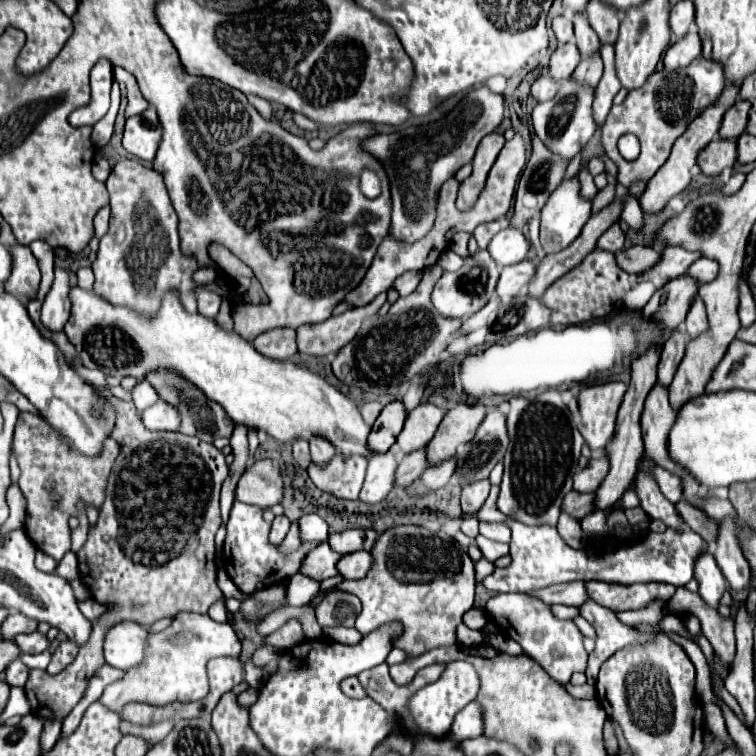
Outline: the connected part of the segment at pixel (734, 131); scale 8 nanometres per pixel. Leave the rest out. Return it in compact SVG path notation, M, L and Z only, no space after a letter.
M740 100L736 102L732 108L726 110L724 118L722 118L722 126L720 126L720 138L726 138L726 140L736 140L744 128L746 128L746 122L748 122L748 112L750 112L750 102L746 100Z

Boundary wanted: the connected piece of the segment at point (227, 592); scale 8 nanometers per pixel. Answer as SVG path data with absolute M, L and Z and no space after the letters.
M219 567L217 570L217 584L226 599L234 597L243 602L250 596L236 587L223 567Z

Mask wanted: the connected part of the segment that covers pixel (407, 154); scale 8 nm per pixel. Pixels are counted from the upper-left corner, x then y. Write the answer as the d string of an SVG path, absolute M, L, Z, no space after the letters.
M480 86L476 90L470 90L454 108L452 112L448 112L442 120L432 122L432 124L424 124L424 126L400 126L388 134L378 134L372 138L366 138L362 142L362 150L370 152L374 158L380 160L380 164L384 166L388 180L390 180L390 192L392 192L392 234L398 240L404 242L416 242L418 238L422 238L434 224L436 218L436 198L438 198L438 190L440 186L452 178L456 174L458 168L462 168L464 164L468 164L474 158L476 146L478 142L494 132L500 122L504 118L504 104L502 104L502 96L494 94L488 86Z

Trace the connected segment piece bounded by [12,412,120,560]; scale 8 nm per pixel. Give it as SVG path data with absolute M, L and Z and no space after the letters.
M20 412L14 432L14 446L18 464L20 464L20 488L28 500L26 506L26 532L36 544L36 548L50 554L54 560L62 560L62 556L70 550L70 526L68 518L78 516L76 502L84 500L84 504L94 504L100 508L104 502L104 488L108 474L112 470L114 458L120 452L120 444L112 438L104 442L104 450L96 458L84 458L84 454L76 454L44 418Z

